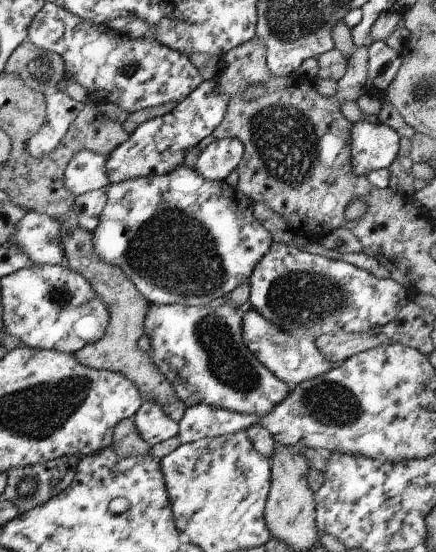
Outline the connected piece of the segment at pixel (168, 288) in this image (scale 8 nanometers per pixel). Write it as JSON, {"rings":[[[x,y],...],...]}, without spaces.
{"rings":[[[184,164],[165,175],[135,178],[108,186],[107,203],[98,226],[93,230],[96,256],[120,267],[136,288],[155,305],[183,304],[208,306],[212,300],[248,282],[254,267],[273,243],[271,234],[252,215],[254,203],[226,181],[206,180],[197,170]]]}

